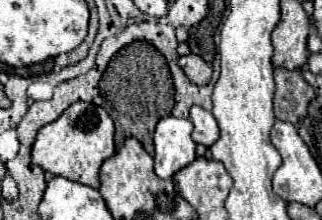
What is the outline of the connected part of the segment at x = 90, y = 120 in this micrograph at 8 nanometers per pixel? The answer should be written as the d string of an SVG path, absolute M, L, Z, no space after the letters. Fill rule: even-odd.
M74 103L54 123L38 131L36 143L32 147L32 163L52 175L60 175L64 179L98 189L100 165L114 153L114 123L110 115L98 105Z

